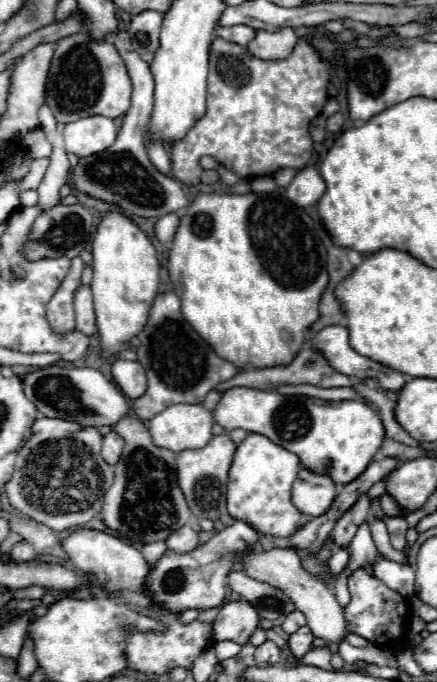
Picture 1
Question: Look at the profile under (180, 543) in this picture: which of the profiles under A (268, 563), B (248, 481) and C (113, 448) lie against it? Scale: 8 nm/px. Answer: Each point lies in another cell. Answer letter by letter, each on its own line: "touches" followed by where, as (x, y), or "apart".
A: apart
B: apart
C: apart

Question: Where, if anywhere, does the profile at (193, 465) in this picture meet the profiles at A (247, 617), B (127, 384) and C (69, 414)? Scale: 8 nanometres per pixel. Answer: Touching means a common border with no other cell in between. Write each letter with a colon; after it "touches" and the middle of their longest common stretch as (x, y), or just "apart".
A: apart
B: apart
C: apart

